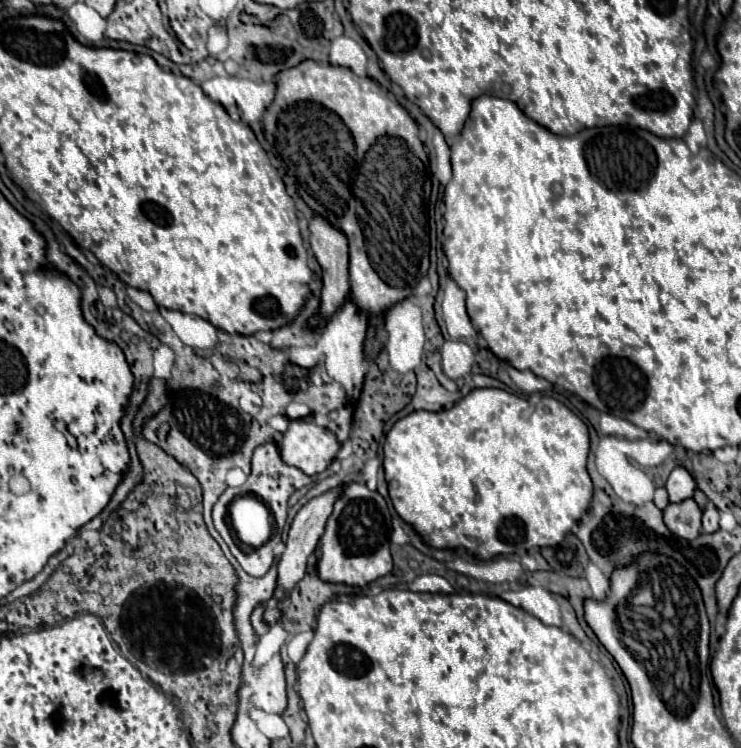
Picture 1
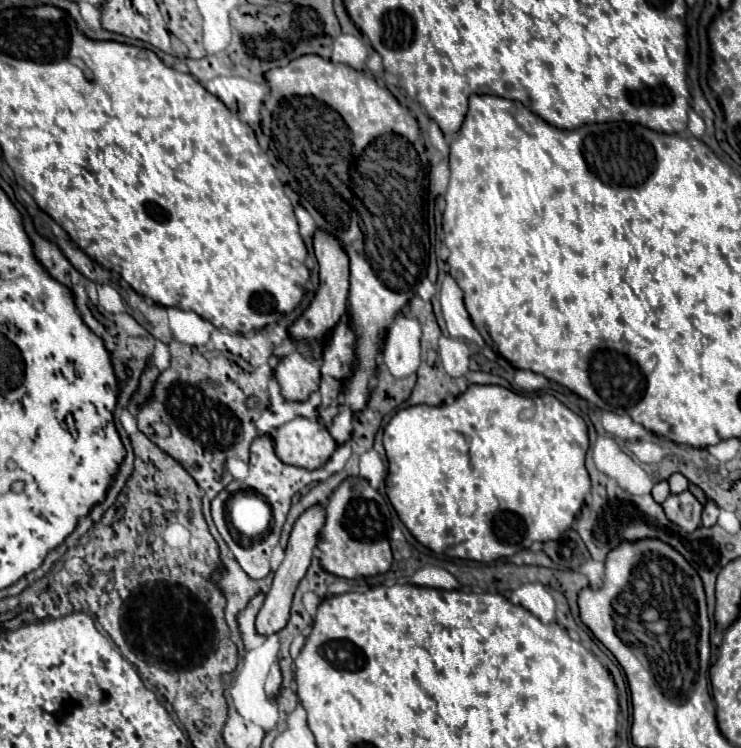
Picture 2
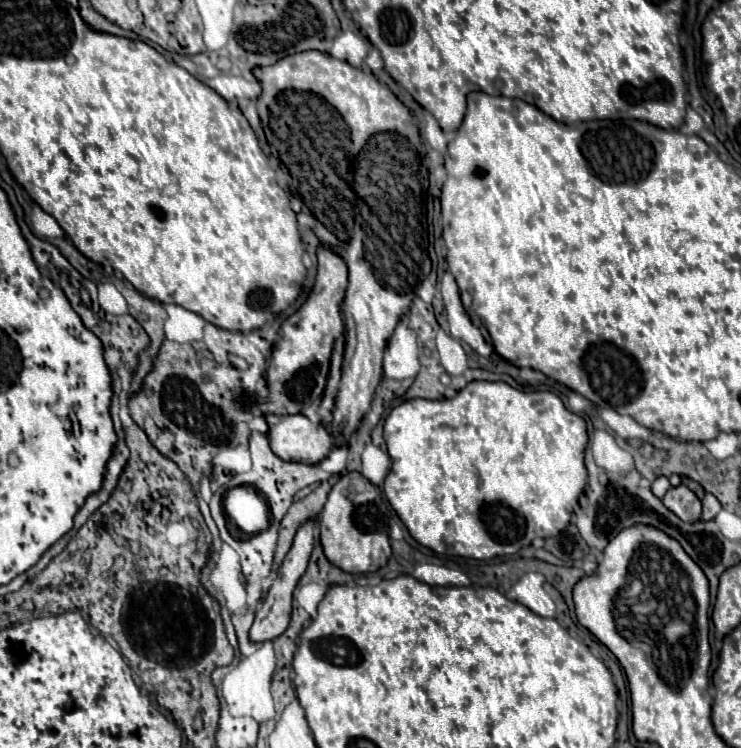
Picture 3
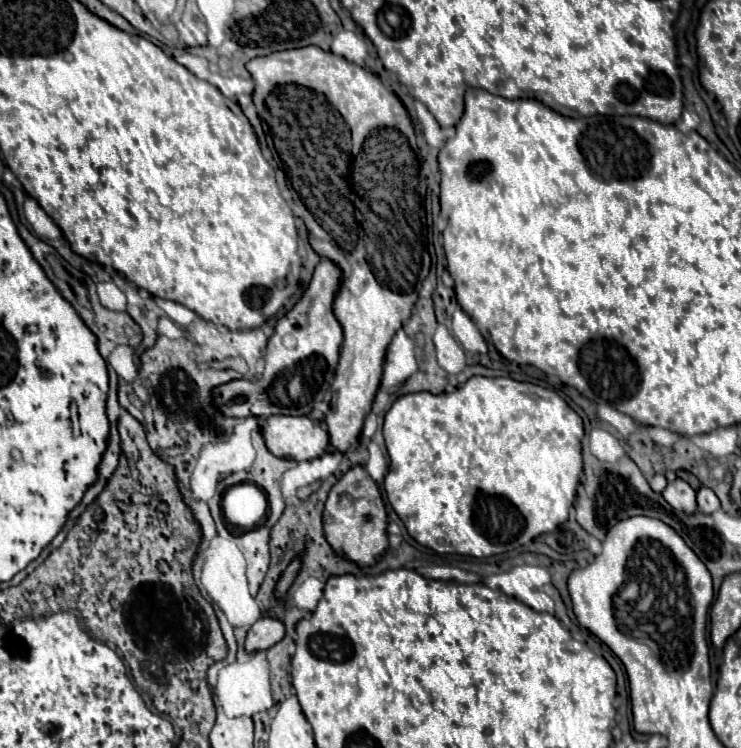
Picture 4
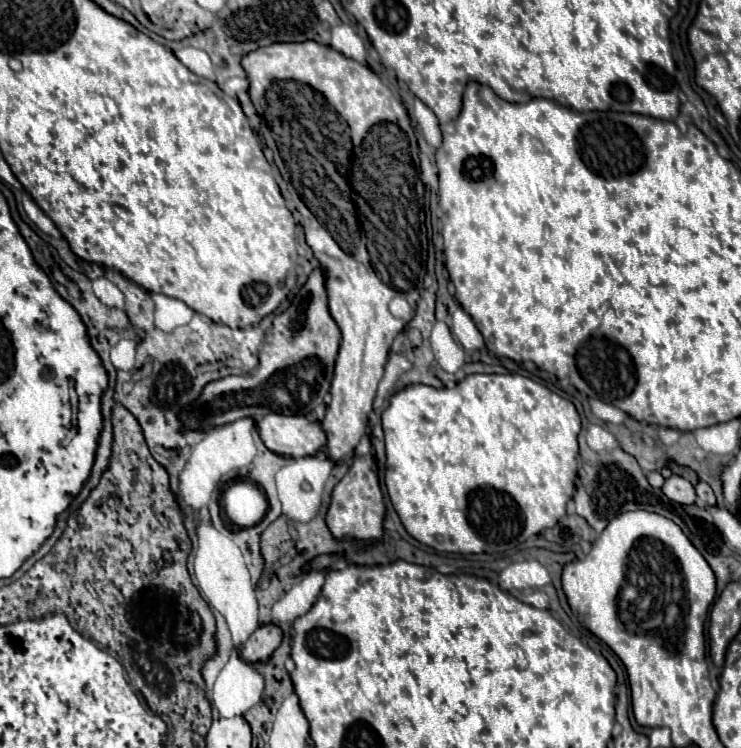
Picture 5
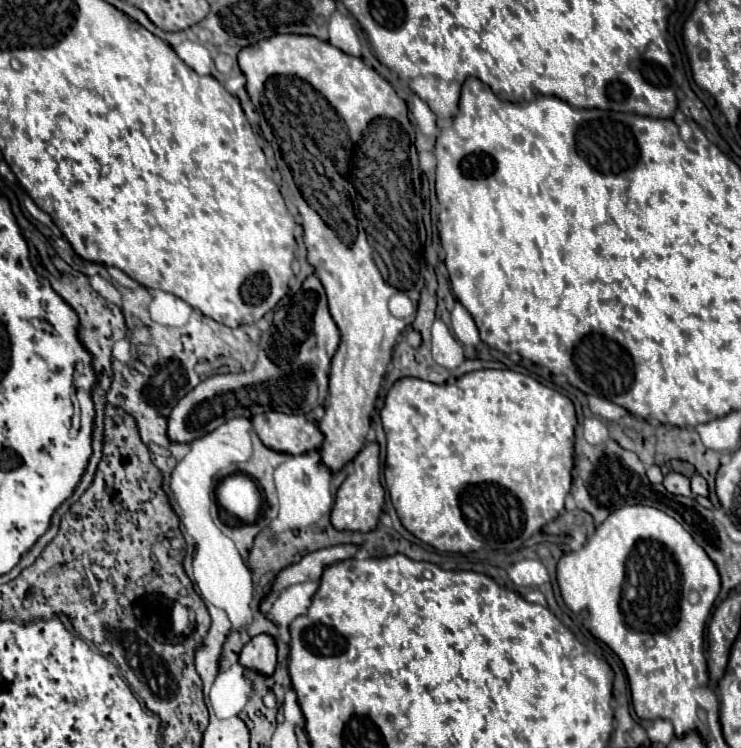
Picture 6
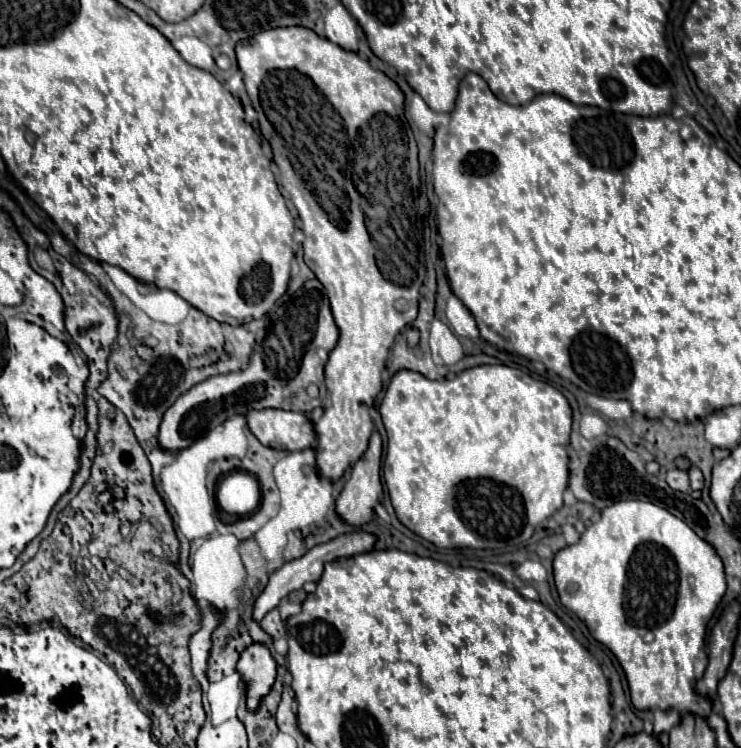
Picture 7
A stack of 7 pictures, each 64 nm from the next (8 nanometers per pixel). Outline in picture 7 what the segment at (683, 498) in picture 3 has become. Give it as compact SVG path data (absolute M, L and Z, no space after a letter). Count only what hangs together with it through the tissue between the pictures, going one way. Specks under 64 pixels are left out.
M670 468L666 472L666 484L672 488L672 490L678 490L678 492L690 492L690 484L688 484L688 474L678 470L678 468Z

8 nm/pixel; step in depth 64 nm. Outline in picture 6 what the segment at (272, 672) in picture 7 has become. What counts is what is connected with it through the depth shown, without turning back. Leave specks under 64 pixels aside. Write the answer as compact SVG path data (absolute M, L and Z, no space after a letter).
M270 634L254 636L248 644L244 644L240 652L240 664L270 676L276 668L276 640Z

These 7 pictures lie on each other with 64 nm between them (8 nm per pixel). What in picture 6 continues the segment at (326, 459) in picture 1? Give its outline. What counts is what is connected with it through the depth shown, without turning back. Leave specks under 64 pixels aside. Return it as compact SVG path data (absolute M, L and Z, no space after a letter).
M266 412L254 416L252 426L268 448L292 456L318 450L324 442L324 434L318 430L318 424L308 420L304 414Z

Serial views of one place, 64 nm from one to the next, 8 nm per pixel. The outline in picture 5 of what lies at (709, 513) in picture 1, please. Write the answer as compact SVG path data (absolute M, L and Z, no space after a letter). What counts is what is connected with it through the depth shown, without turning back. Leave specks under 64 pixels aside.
M706 482L696 484L696 496L698 496L698 506L716 506L714 492Z

